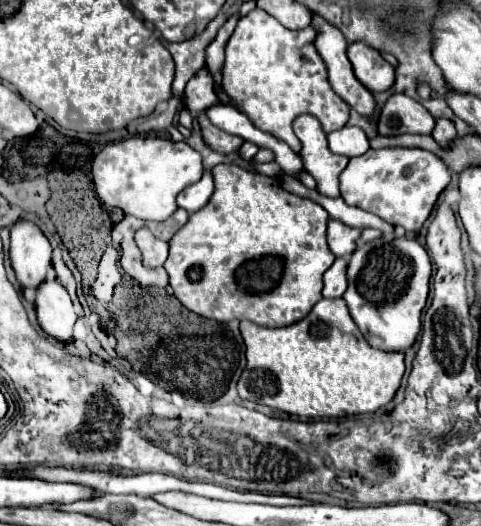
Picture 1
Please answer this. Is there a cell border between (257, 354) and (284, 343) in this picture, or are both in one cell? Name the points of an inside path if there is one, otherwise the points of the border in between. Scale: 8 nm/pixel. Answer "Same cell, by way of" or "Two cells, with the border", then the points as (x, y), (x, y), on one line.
Same cell, by way of (271, 353)

